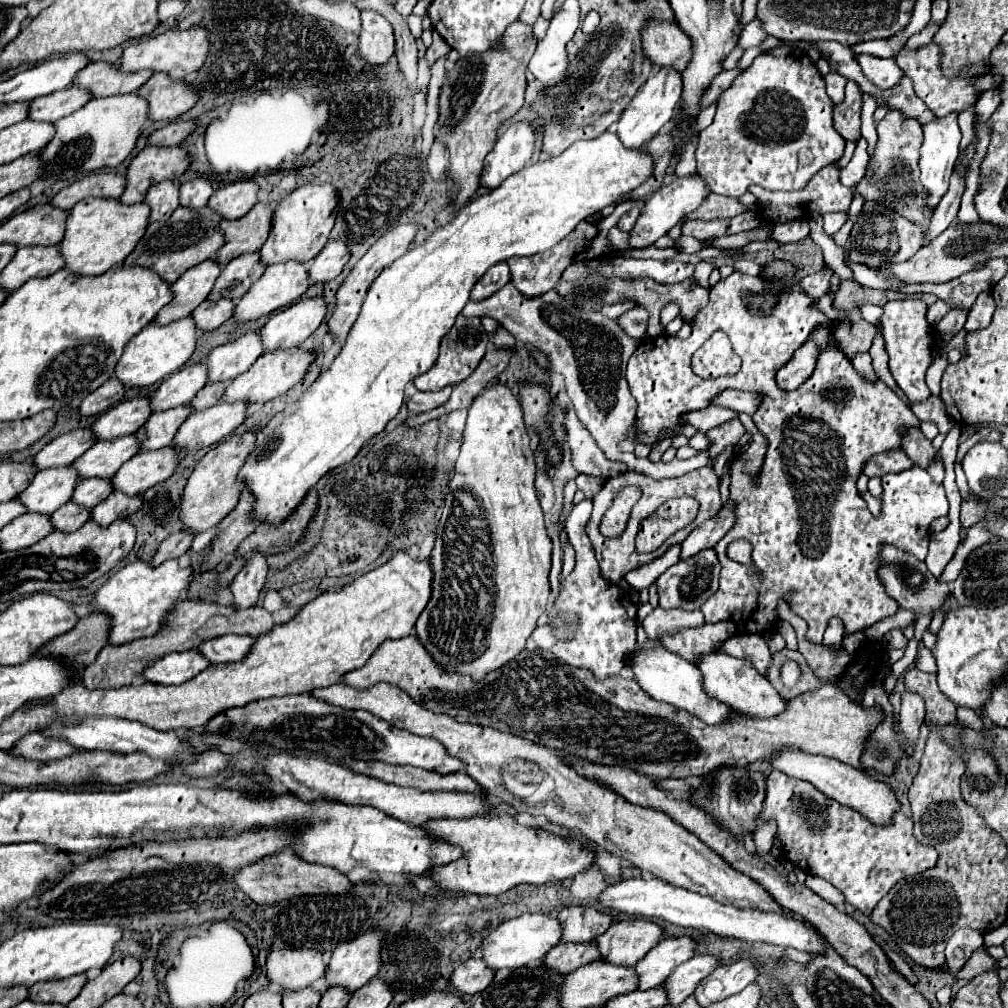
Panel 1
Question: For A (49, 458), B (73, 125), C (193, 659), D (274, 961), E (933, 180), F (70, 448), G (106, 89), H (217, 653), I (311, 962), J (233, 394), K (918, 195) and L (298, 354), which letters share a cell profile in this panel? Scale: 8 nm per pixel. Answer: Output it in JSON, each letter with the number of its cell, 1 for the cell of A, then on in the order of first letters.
{"A":1,"B":2,"C":3,"D":4,"E":5,"F":1,"G":6,"H":7,"I":4,"J":8,"K":9,"L":8}

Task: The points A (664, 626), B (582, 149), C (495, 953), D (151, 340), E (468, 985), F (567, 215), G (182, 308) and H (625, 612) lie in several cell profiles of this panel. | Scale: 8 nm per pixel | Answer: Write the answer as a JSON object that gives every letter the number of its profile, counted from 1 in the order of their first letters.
{"A":1,"B":2,"C":3,"D":4,"E":5,"F":2,"G":6,"H":7}

